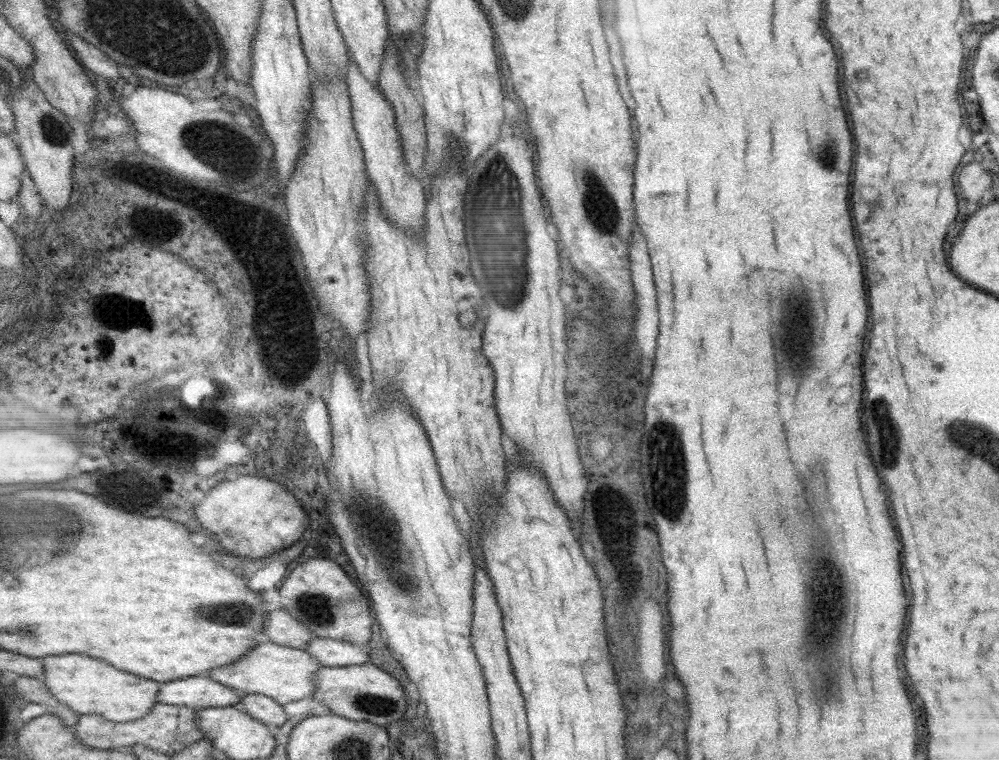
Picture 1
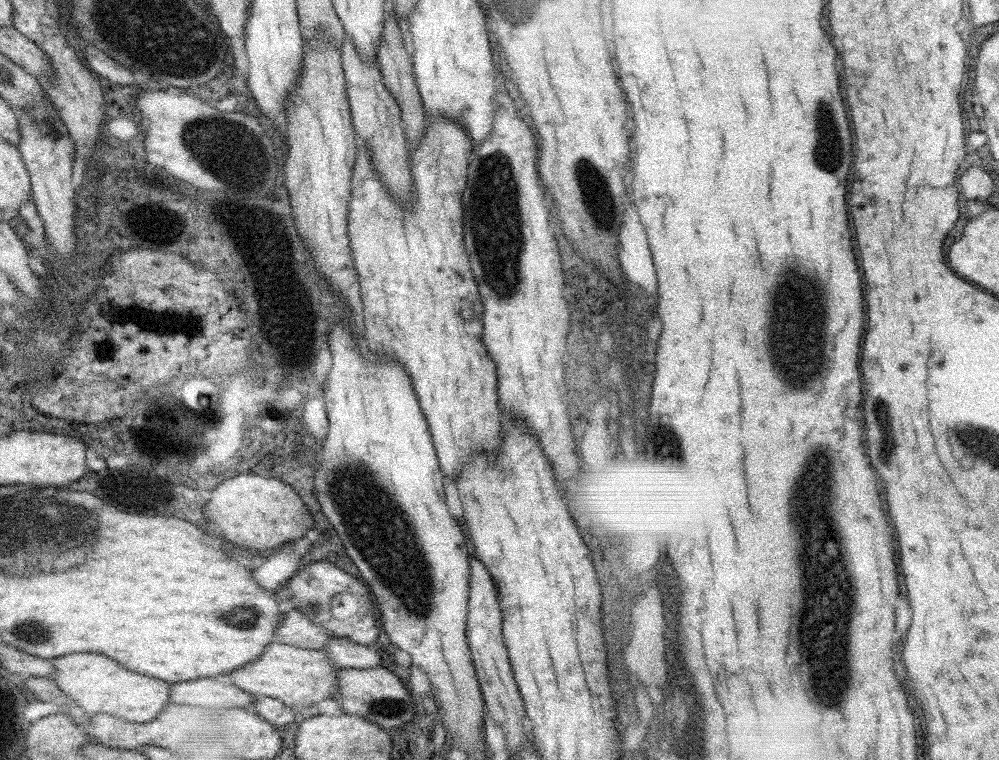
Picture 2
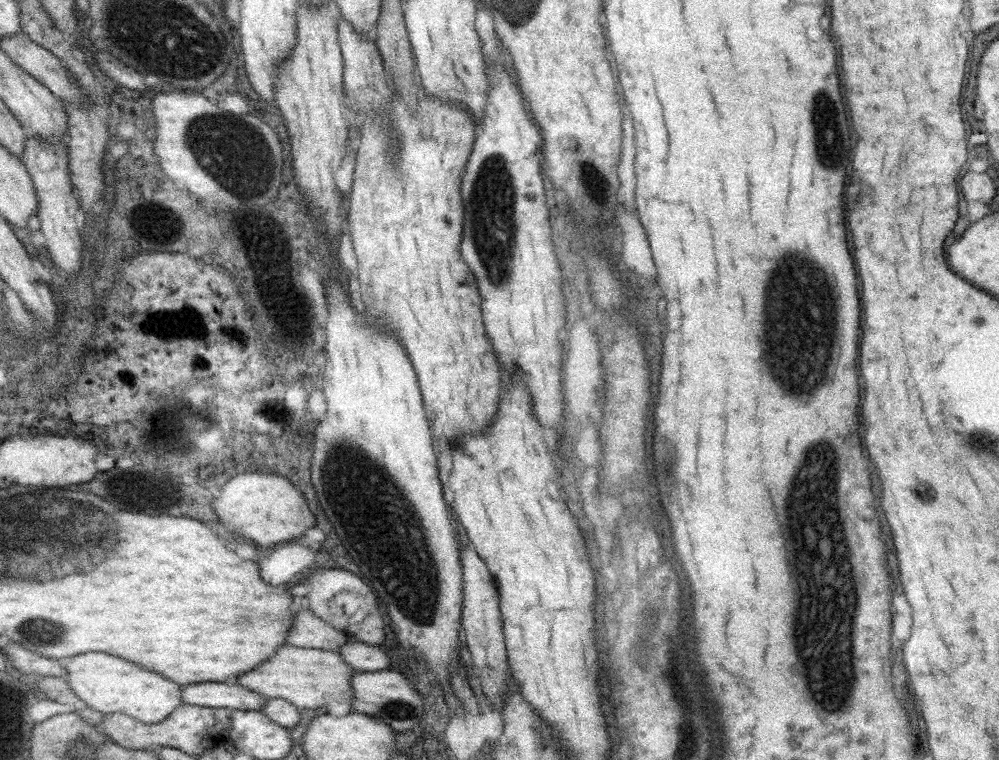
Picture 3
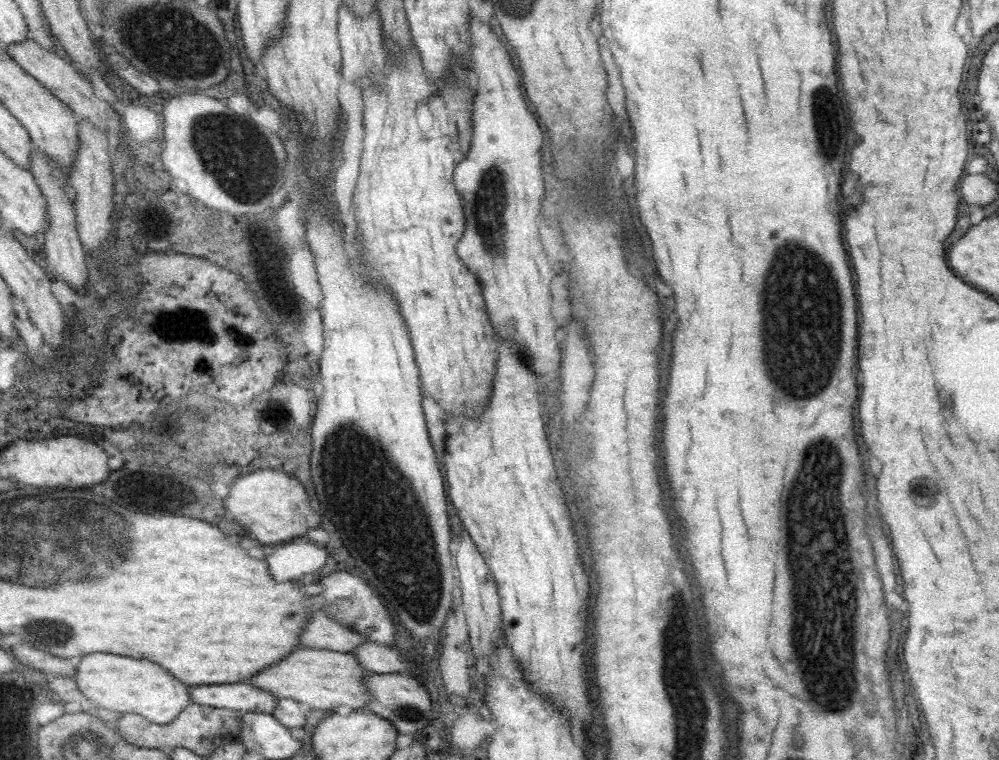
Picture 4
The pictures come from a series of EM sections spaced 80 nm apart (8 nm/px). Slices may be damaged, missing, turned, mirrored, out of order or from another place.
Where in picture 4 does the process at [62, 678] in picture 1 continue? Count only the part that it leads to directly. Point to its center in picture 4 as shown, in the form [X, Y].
[124, 685]

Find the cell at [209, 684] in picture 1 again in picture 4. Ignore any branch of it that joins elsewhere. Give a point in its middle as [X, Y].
[239, 697]

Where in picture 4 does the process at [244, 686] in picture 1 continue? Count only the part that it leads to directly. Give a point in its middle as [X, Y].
[318, 679]

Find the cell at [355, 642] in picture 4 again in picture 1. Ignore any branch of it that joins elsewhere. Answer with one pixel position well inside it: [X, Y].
[281, 629]

